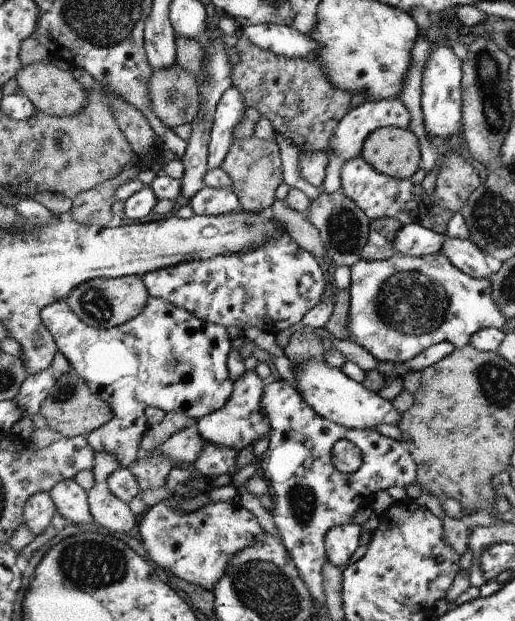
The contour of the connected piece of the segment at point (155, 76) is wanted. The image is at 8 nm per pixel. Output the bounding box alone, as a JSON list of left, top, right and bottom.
[148,61,199,128]

